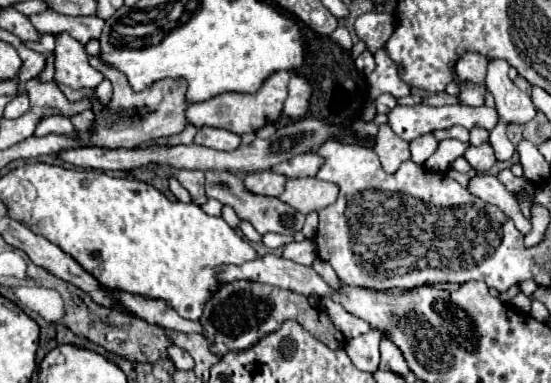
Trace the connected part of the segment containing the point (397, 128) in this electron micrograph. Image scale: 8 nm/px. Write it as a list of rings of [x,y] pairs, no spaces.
[[[396,105],[390,113],[388,113],[388,125],[392,127],[392,131],[406,139],[412,141],[428,131],[436,131],[436,129],[448,129],[454,125],[462,125],[466,129],[472,129],[476,125],[492,131],[496,125],[500,123],[500,115],[496,113],[496,107],[488,107],[488,105],[480,105],[480,107],[468,107],[468,105],[446,105],[446,107],[428,107],[428,105],[414,105],[414,107],[406,107],[406,105]]]

